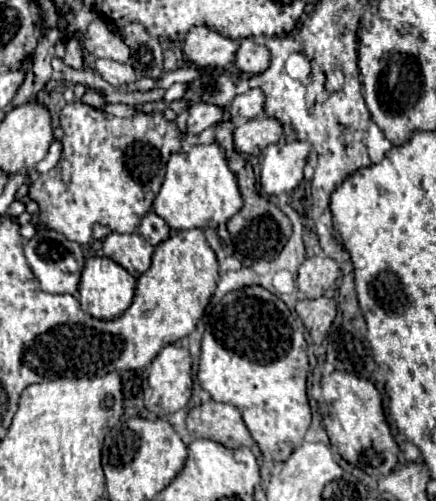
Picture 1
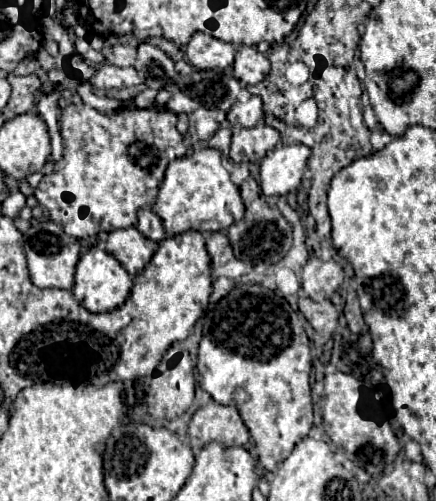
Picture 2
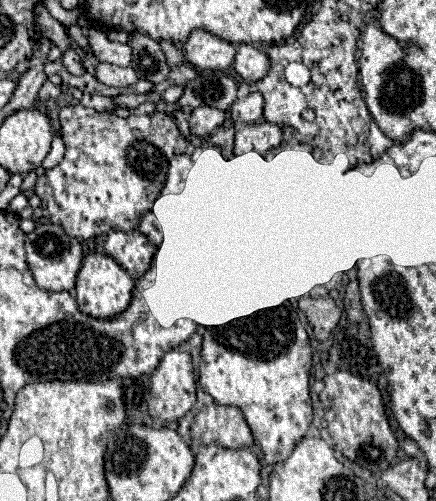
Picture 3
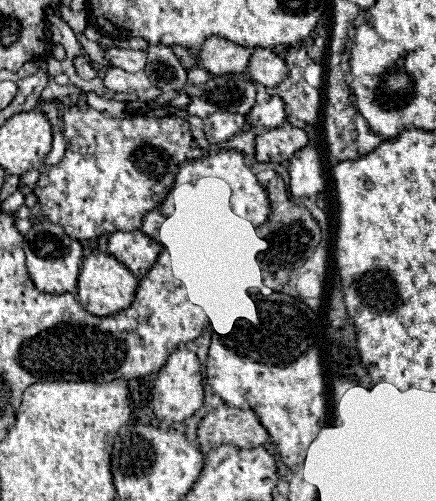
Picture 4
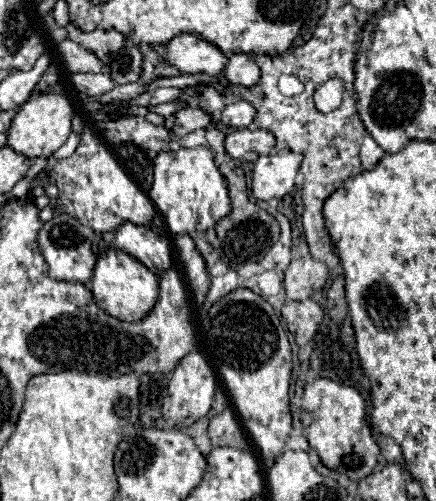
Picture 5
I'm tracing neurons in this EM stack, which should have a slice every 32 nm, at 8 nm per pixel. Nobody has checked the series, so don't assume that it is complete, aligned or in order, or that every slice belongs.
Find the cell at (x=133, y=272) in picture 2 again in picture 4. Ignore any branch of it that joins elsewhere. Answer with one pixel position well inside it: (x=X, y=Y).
(x=135, y=249)

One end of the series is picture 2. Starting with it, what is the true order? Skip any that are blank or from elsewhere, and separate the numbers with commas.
2, 4, 3, 1, 5

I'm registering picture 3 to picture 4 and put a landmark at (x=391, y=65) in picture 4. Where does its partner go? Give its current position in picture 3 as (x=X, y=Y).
(x=397, y=62)

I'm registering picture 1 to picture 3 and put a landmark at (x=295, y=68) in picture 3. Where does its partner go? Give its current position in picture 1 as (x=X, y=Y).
(x=296, y=60)

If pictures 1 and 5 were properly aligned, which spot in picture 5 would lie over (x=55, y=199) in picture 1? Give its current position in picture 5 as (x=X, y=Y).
(x=73, y=184)

